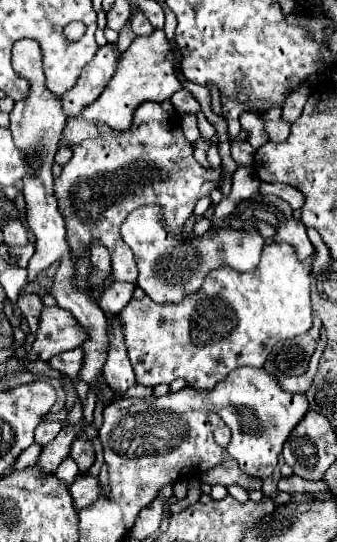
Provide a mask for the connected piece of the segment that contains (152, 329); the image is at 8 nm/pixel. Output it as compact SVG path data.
M271 243L263 247L261 263L255 273L217 269L207 277L203 289L195 297L187 297L187 301L179 305L155 305L149 297L143 297L141 301L131 299L119 317L125 321L125 345L137 385L155 387L159 383L169 385L175 379L185 379L189 387L211 391L237 367L263 367L267 351L271 351L275 341L303 335L311 329L309 273L311 261L297 261L295 251L291 251L287 243Z

